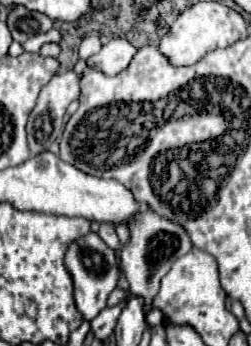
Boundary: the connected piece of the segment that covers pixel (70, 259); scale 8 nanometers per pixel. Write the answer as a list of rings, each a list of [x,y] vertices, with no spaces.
[[[89,232],[87,236],[71,242],[71,246],[65,252],[65,268],[73,278],[73,294],[77,310],[83,314],[85,320],[93,320],[105,308],[107,298],[115,290],[119,280],[115,250],[111,250],[95,232]]]

